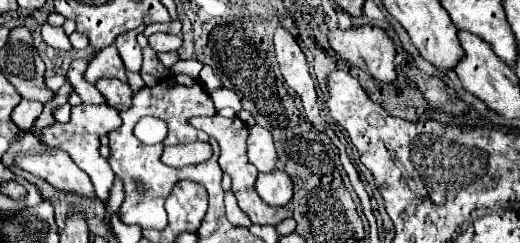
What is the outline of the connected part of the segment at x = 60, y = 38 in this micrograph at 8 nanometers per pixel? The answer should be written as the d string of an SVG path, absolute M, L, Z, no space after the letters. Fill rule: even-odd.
M46 23L41 28L41 34L43 40L54 48L62 50L72 49L69 38L62 27L55 28Z

